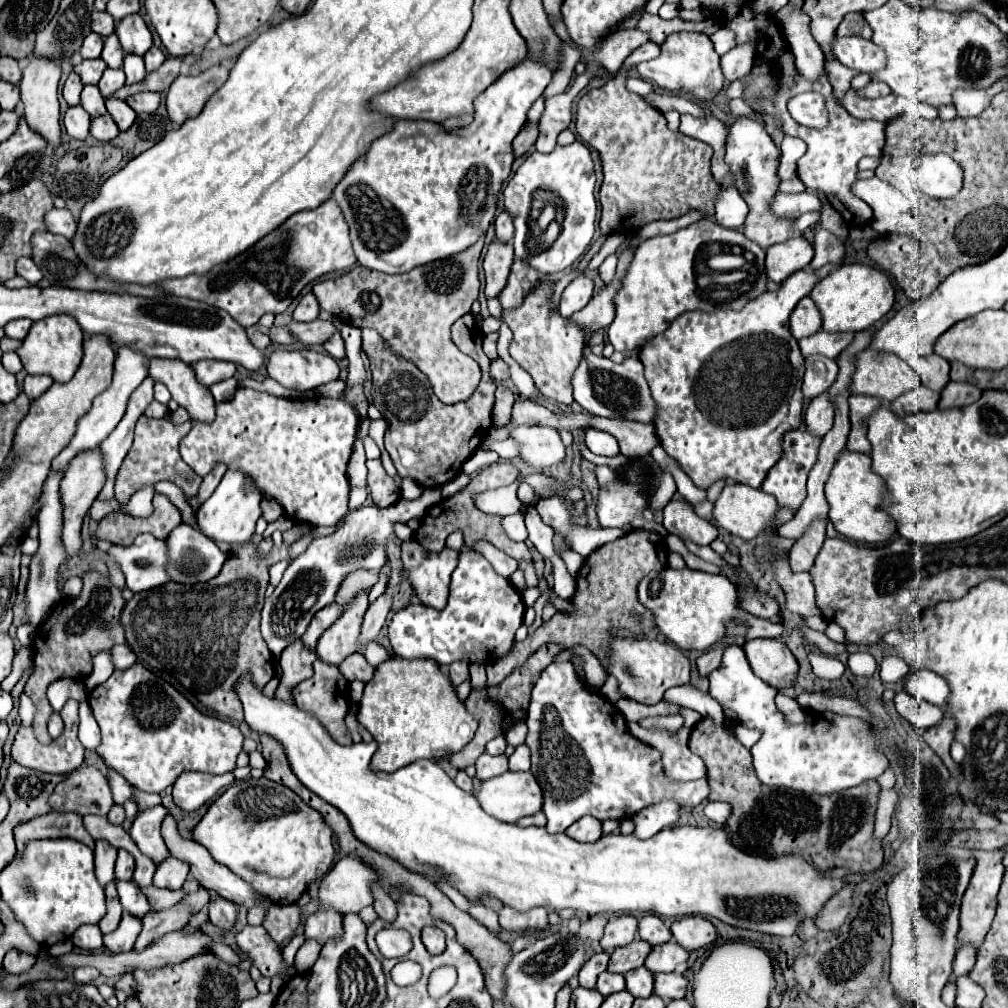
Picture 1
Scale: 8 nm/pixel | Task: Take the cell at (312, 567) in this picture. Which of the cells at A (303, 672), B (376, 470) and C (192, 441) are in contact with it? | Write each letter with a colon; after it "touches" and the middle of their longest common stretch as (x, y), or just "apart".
A: touches (287, 647)
B: touches (383, 507)
C: touches (341, 521)

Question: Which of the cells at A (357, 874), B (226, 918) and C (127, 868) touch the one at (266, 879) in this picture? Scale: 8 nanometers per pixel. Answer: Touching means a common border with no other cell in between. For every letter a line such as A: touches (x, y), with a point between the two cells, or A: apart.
A: touches (328, 870)
B: apart
C: apart

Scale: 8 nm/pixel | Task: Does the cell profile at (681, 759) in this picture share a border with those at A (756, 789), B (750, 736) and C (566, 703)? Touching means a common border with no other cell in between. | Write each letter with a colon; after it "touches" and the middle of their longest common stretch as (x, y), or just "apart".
A: touches (699, 758)
B: apart
C: touches (661, 757)

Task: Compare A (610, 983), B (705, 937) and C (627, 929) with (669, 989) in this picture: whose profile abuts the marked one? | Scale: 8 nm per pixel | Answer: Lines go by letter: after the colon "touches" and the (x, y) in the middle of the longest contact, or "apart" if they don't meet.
A: apart
B: apart
C: apart

